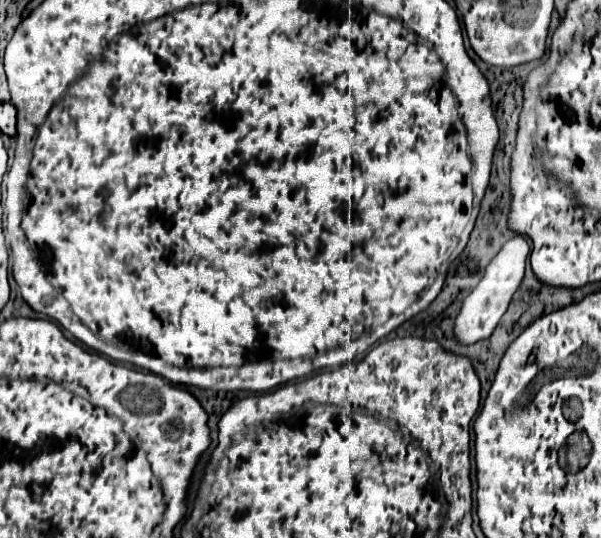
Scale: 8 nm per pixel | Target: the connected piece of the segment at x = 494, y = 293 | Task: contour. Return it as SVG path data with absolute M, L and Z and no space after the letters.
M515 234L511 240L505 242L505 246L501 248L501 252L489 262L483 280L481 280L479 286L463 300L461 312L459 312L457 318L455 318L453 334L455 334L455 340L457 340L459 344L469 346L469 344L475 344L475 342L479 342L479 340L485 340L485 338L489 338L489 336L493 334L499 318L505 314L505 310L507 310L507 306L509 306L509 300L511 300L513 292L519 288L519 284L521 284L521 280L523 280L527 256L529 256L529 244L527 244L525 236Z

